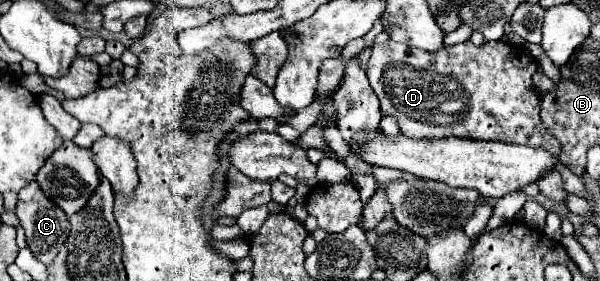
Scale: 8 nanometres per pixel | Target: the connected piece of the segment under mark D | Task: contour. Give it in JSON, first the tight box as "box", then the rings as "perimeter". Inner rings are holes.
{"box":[368,40,560,156],"perimeter":[[[388,40],[388,42],[376,44],[376,46],[372,48],[372,56],[370,56],[370,62],[368,62],[368,80],[370,80],[370,86],[372,86],[372,90],[376,92],[376,96],[378,96],[378,100],[380,100],[382,110],[398,120],[400,130],[402,130],[404,136],[410,136],[410,138],[426,138],[426,140],[456,136],[456,138],[470,138],[470,140],[518,142],[518,144],[538,146],[538,148],[550,150],[550,154],[558,156],[558,154],[560,154],[560,142],[542,126],[542,120],[540,120],[540,92],[538,92],[538,90],[534,88],[534,84],[532,84],[532,76],[534,76],[536,70],[538,70],[538,64],[536,64],[534,58],[528,54],[528,50],[524,50],[522,46],[520,46],[520,48],[508,46],[506,42],[500,42],[500,40],[498,40],[498,42],[484,42],[482,46],[474,46],[470,40],[466,40],[466,42],[462,42],[462,44],[444,46],[442,50],[436,50],[436,52],[426,52],[426,50],[420,50],[420,48],[412,48],[412,46],[408,46],[408,44],[400,44],[400,42]]]}

